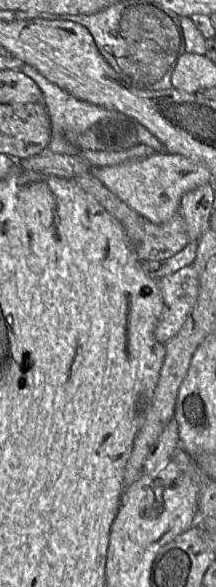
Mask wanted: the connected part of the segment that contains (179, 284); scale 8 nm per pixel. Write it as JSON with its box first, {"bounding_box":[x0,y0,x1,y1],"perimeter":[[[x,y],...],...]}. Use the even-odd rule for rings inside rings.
{"bounding_box":[154,264,199,343],"perimeter":[[[194,264],[158,279],[163,297],[163,309],[154,335],[161,343],[166,343],[178,333],[199,292],[199,277]]]}

